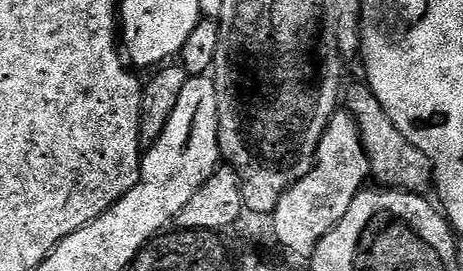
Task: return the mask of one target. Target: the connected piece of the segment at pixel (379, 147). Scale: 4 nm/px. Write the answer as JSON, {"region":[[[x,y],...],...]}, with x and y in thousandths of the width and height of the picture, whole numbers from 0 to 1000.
{"region":[[[775,295],[769,317],[752,314],[745,332],[745,406],[771,458],[793,590],[801,609],[801,657],[821,690],[881,708],[922,708],[933,697],[935,646],[927,590],[898,539],[883,531],[875,502],[840,443],[832,399],[823,399],[823,369],[806,354],[790,299]]]}

